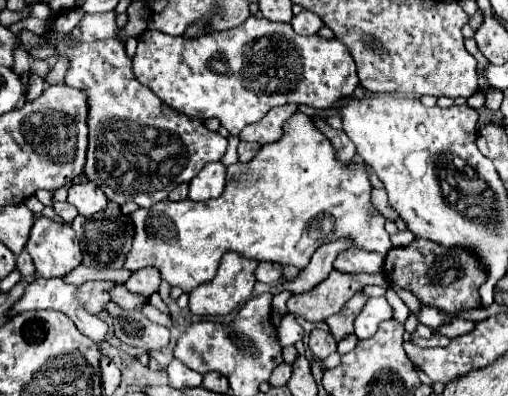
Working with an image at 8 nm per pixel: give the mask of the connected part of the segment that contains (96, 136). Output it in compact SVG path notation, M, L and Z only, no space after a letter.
M102 39L94 43L84 43L80 47L66 47L60 41L58 49L60 55L70 57L70 67L66 71L64 83L82 89L88 95L90 145L88 145L84 173L92 183L96 183L106 193L110 201L118 205L134 201L140 207L150 207L158 201L164 201L176 185L188 183L192 177L196 177L206 163L220 161L224 157L228 141L220 133L208 131L202 119L186 117L176 109L170 109L134 77L132 61L124 51L124 43L116 39Z

